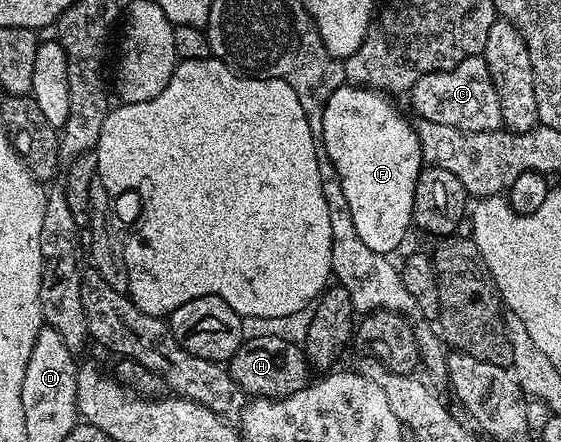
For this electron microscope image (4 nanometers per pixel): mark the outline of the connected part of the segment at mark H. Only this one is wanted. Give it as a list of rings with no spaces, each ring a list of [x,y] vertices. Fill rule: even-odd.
[[[256,335],[245,338],[238,350],[227,360],[226,366],[232,380],[248,397],[284,399],[298,393],[310,382],[310,364],[299,342],[287,343],[280,335]]]

